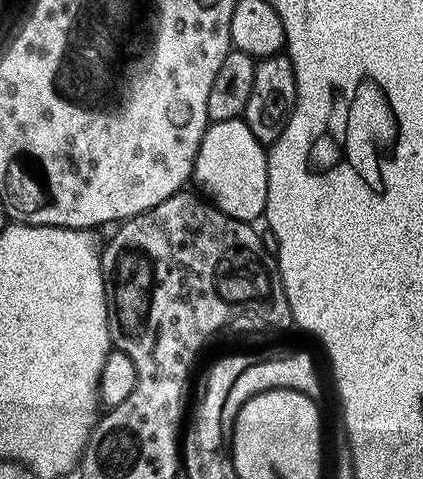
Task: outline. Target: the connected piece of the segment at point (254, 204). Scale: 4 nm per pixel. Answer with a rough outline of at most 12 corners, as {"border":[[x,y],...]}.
{"border":[[247,122],[207,125],[193,181],[218,212],[255,223],[268,150]]}

